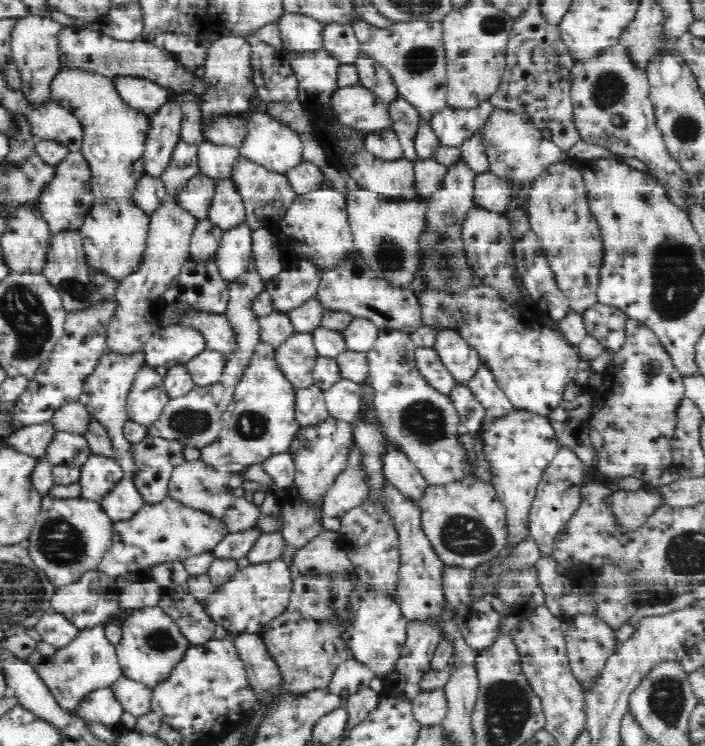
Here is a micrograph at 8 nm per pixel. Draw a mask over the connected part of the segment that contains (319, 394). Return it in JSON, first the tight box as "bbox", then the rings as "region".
{"bbox":[296,384,328,426],"region":[[[314,384],[296,389],[296,419],[301,426],[312,426],[328,418],[325,392]]]}

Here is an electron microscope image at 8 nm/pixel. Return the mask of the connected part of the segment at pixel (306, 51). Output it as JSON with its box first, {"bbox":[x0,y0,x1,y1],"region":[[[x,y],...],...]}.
{"bbox":[278,14,325,57],"region":[[[284,14],[278,21],[280,21],[280,32],[282,35],[282,42],[284,44],[283,51],[285,54],[292,53],[294,57],[303,55],[312,55],[316,52],[325,50],[324,46],[324,25],[313,18],[302,16],[298,14]]]}

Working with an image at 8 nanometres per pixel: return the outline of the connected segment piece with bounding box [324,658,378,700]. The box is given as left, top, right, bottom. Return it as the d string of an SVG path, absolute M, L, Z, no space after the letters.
M349 658L336 667L334 675L324 689L334 696L347 700L352 694L368 688L370 682L377 677L371 668Z

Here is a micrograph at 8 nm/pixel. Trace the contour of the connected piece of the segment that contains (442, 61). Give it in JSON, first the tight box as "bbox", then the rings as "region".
{"bbox":[351,20,448,122],"region":[[[362,20],[351,27],[360,42],[362,57],[372,60],[388,72],[396,83],[401,98],[420,113],[424,122],[448,108],[448,62],[442,41],[442,23],[399,21],[389,28],[378,28]]]}

